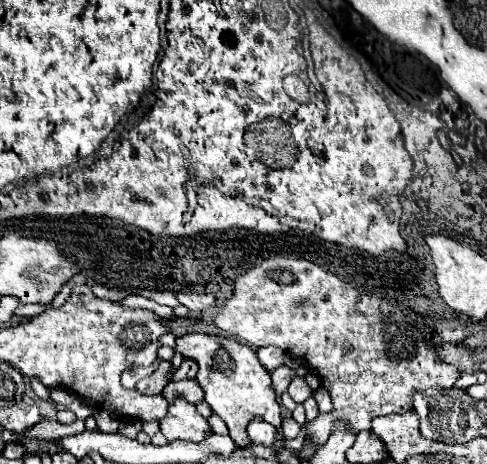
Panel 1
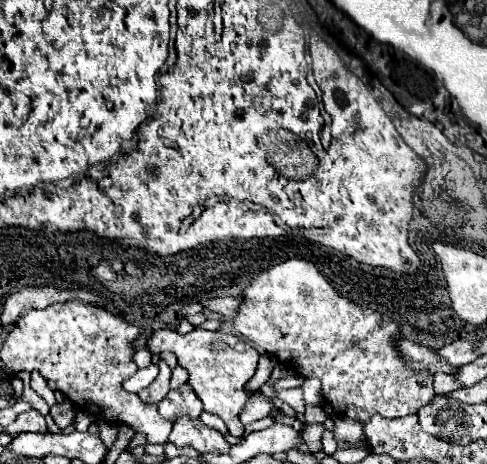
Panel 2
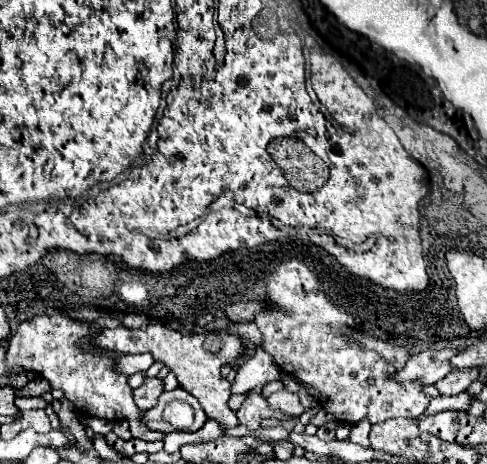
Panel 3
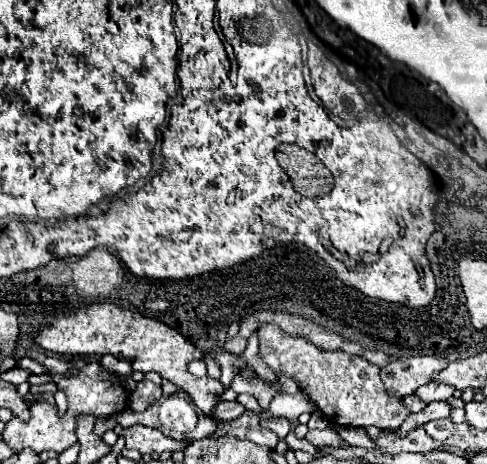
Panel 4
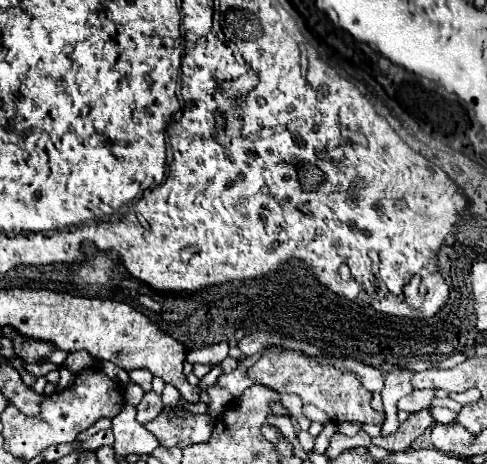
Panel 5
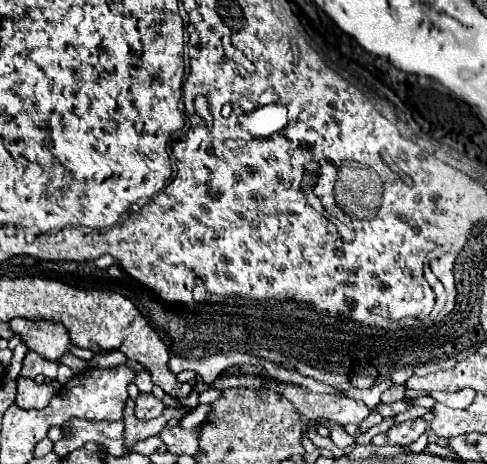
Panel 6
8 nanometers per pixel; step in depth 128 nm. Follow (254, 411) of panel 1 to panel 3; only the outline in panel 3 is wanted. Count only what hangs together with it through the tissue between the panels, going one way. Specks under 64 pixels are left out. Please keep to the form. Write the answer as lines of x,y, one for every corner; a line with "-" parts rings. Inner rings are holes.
118,326
114,330
102,330
96,336
96,346
118,352
118,354
152,354
154,360
162,360
164,366
170,368
170,372
176,374
180,386
188,390
202,406
208,418
228,424
228,426
238,426
236,412
230,410
228,398
230,398
230,382
222,376
222,366
232,366
238,358
246,356
246,344
240,336
228,334
226,330
218,332
202,332
202,334
182,334
176,330
168,328
126,328

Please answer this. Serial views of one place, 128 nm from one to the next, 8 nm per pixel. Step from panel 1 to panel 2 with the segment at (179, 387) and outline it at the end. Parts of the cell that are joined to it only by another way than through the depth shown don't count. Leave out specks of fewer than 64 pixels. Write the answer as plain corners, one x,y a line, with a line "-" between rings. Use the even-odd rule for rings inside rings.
182,384
180,388
170,390
166,398
158,404
158,408
160,408
160,414
172,422
176,420
176,416
184,416
184,414
198,418
202,412
202,402
190,384

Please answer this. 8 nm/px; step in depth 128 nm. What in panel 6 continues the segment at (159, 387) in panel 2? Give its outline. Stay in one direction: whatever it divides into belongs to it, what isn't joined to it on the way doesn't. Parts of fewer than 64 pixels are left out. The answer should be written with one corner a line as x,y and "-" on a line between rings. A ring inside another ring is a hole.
140,394
136,398
136,418
138,420
152,420
158,418
164,410
164,404
154,398
154,394

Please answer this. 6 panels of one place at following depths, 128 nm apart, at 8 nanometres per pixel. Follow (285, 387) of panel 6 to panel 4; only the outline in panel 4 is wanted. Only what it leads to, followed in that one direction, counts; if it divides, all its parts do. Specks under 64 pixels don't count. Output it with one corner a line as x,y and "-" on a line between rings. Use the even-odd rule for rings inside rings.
264,324
260,330
260,356
278,374
290,376
298,382
312,402
324,412
324,416
338,426
376,426
376,428
400,428
410,410
402,398
390,396
380,380
380,368
366,358
346,352
322,350
310,340
290,336
278,326

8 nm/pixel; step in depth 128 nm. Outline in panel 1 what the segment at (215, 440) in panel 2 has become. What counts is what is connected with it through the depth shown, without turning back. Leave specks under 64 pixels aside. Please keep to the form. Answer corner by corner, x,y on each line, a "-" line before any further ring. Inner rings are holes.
174,398
168,406
166,416
160,420
160,432
172,440
200,442
208,438
208,422
196,412
196,406
188,400

